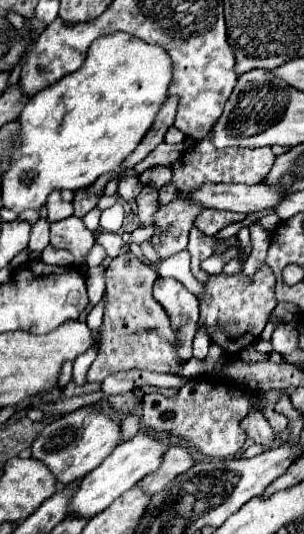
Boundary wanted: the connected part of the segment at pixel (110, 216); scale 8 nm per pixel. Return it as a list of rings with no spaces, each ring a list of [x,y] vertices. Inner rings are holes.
[[[115,203],[112,207],[101,212],[99,226],[108,231],[116,232],[120,229],[125,218],[125,211],[120,203]]]

